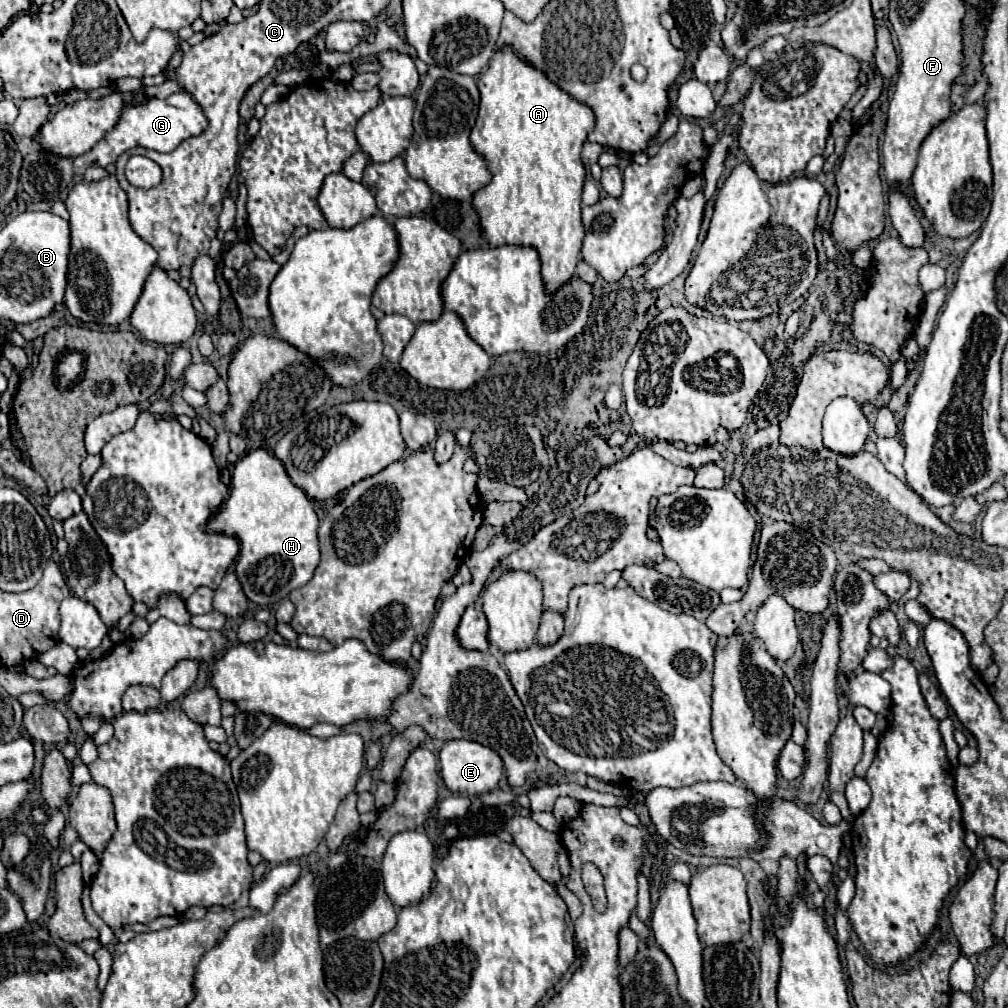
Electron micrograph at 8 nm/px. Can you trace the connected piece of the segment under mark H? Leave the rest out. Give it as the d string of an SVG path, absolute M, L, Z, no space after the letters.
M266 449L250 451L236 461L234 473L232 473L230 495L222 503L218 513L210 519L208 531L226 533L240 541L240 557L236 563L236 575L244 587L246 597L252 603L262 605L262 607L266 605L272 607L280 603L282 599L286 599L290 591L306 585L312 579L314 569L320 563L320 549L318 549L318 535L316 535L318 515L312 503L308 501L308 497L302 493L302 489L298 489L290 481L288 473L284 471L282 461L278 461Z

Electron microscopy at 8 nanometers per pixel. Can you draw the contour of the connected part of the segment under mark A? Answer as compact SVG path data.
M510 45L494 51L486 71L478 75L480 109L476 125L470 133L470 143L488 161L492 181L474 193L474 209L480 215L480 225L490 247L498 245L532 245L540 253L542 277L546 291L554 293L576 271L582 249L584 225L580 219L580 197L584 183L584 165L580 151L586 135L594 129L596 117L592 109L574 97L568 97L556 83L548 81L540 69L528 65Z

